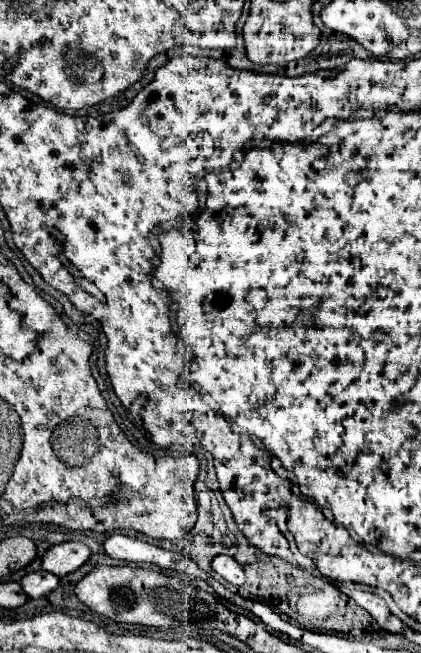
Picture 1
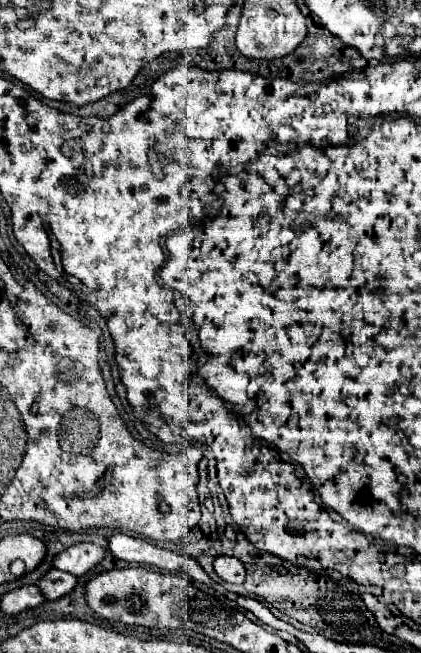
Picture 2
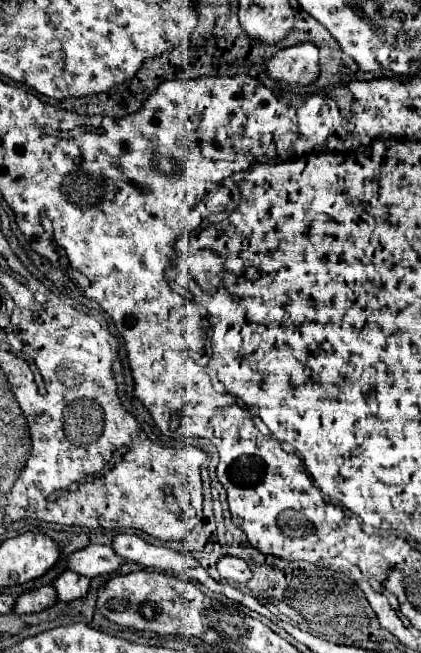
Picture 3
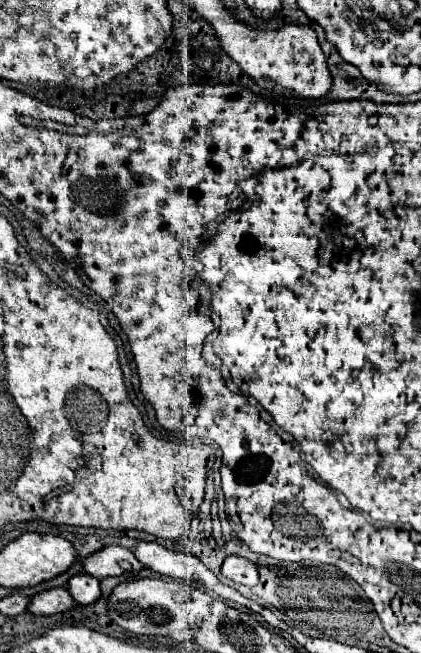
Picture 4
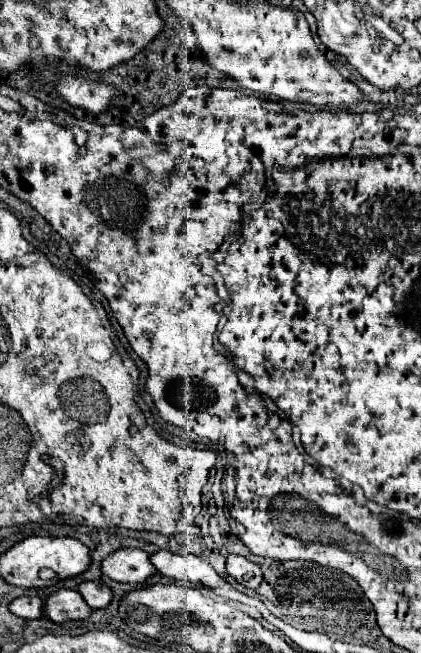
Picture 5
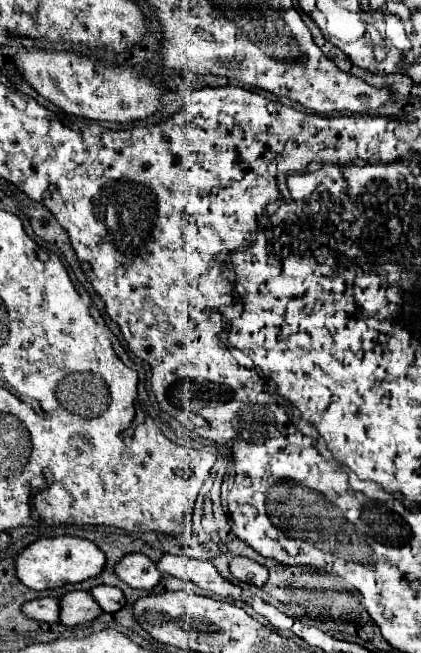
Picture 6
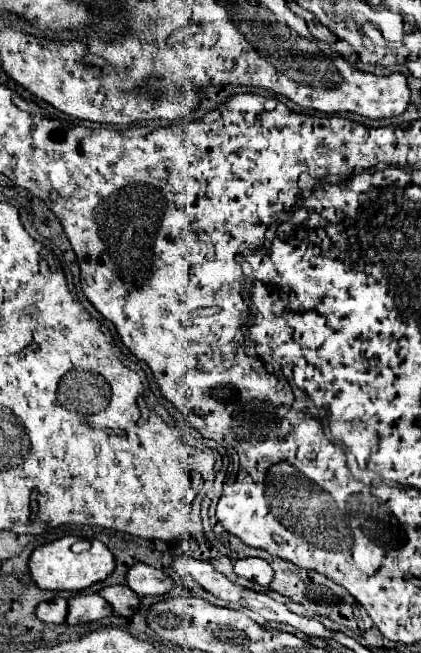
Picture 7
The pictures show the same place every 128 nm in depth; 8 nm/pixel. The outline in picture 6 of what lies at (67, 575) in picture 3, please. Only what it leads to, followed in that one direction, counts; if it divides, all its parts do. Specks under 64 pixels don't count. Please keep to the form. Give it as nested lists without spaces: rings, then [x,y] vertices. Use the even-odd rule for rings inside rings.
[[[94,586],[90,590],[90,596],[100,604],[104,612],[118,612],[124,606],[124,594],[122,590],[114,586]]]

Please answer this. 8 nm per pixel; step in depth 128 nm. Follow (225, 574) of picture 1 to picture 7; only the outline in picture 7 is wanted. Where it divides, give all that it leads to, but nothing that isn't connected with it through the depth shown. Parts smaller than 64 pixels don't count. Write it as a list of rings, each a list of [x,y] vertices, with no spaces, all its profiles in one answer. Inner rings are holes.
[[[242,558],[242,560],[236,560],[234,562],[234,572],[242,578],[248,578],[248,580],[254,580],[258,582],[260,586],[268,586],[274,578],[274,570],[272,566],[262,560],[262,558]]]

